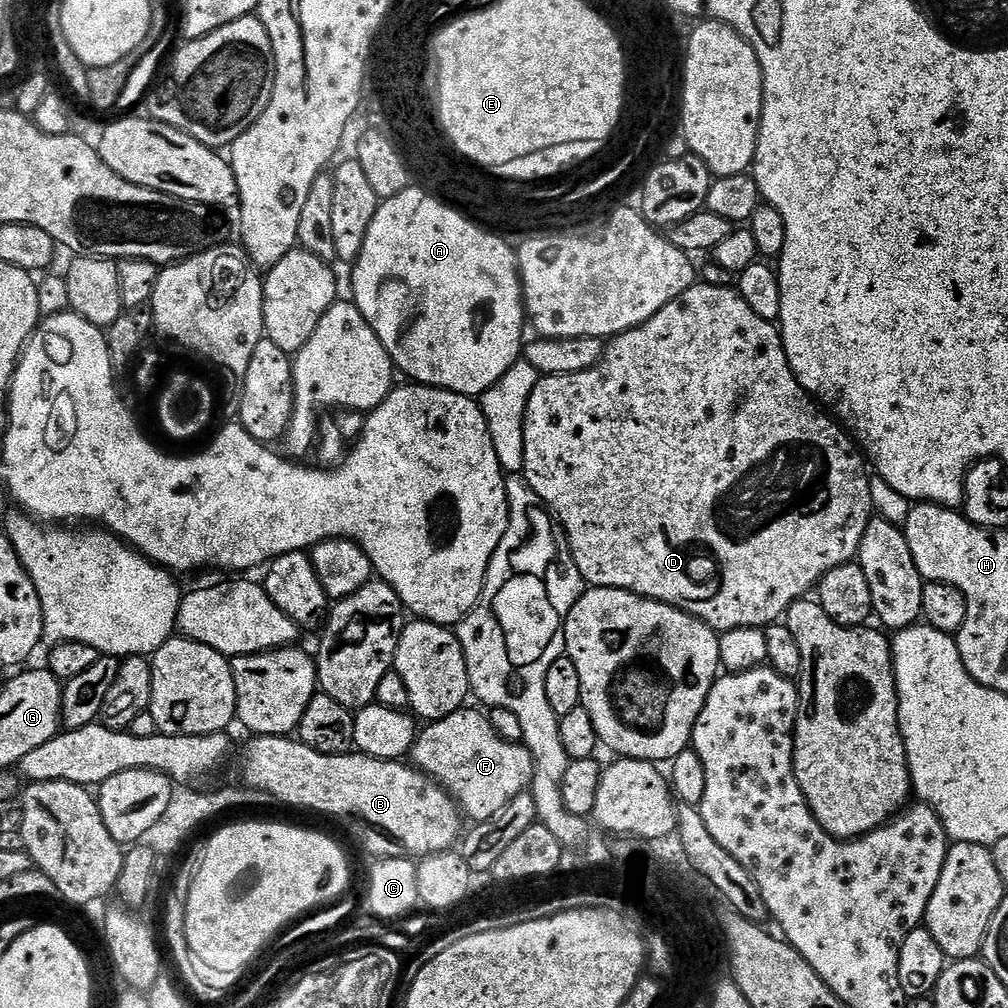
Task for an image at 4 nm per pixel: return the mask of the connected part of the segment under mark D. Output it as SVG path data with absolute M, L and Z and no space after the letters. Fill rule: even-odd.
M703 282L693 284L690 290L686 290L678 298L674 298L674 302L662 306L662 310L658 310L658 314L654 314L654 318L642 322L637 328L626 330L620 336L611 337L607 341L603 358L595 368L585 372L575 372L569 376L546 376L540 379L538 386L534 386L534 394L530 394L530 402L526 406L522 478L532 487L534 494L538 494L538 498L542 498L544 507L554 513L564 537L568 539L568 548L572 551L574 562L580 573L584 575L585 585L597 588L625 588L627 592L680 608L688 615L701 620L702 623L710 625L718 634L735 628L765 629L768 625L777 623L787 613L788 607L794 601L807 597L811 593L808 591L811 588L813 591L819 585L822 577L830 570L834 570L834 566L851 564L857 559L862 534L866 534L866 526L874 519L869 465L855 439L827 411L822 410L821 405L809 396L808 391L798 382L798 378L786 358L784 337L780 335L779 327L771 320L758 318L758 314L754 314L754 310L750 310L750 306L746 306L746 302L735 287L719 288ZM751 472L756 472L757 488L736 488Z

